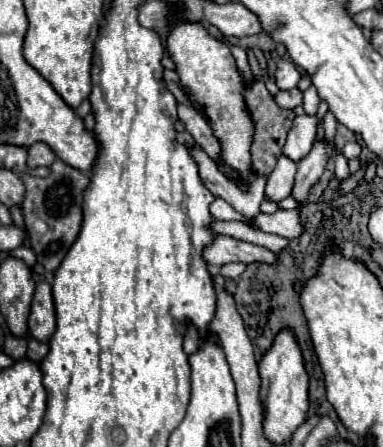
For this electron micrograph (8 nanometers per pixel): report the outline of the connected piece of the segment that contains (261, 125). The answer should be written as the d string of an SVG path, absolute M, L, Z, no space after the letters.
M254 81L252 85L244 87L244 103L246 109L254 121L254 141L252 141L252 171L256 175L270 175L278 157L282 155L282 145L286 141L286 135L292 127L292 119L294 119L294 111L282 109L276 105L274 97L268 93L264 81Z

